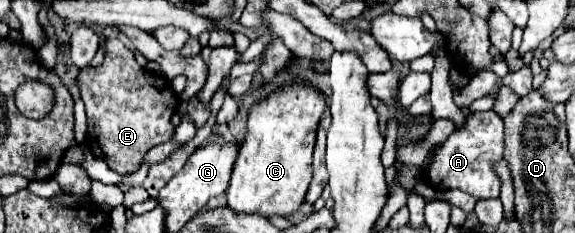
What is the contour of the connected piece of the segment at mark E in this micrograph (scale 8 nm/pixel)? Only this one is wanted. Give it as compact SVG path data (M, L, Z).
M119 39L105 41L105 51L105 61L99 67L87 67L77 77L89 123L85 143L89 143L95 157L105 159L109 169L125 175L139 169L143 155L151 147L171 139L175 131L171 117L179 107L179 99L171 83L163 75L141 67L135 53Z

